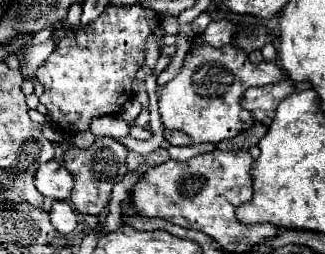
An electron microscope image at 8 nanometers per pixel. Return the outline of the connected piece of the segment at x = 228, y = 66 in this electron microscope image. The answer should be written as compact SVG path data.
M233 44L223 48L197 46L191 56L185 56L185 64L179 74L157 90L159 94L159 114L165 128L183 130L193 144L235 138L239 132L255 124L253 116L241 108L241 96L251 86L267 86L283 80L283 70L275 62L251 64L247 54Z

